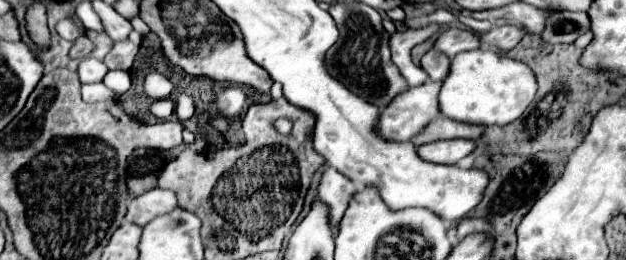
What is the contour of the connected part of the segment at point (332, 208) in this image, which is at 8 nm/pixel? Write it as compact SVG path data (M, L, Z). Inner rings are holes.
M325 165L323 179L319 185L319 201L329 209L329 225L333 231L333 239L339 233L339 221L355 193L357 193L357 187L349 179L341 177L341 173Z

